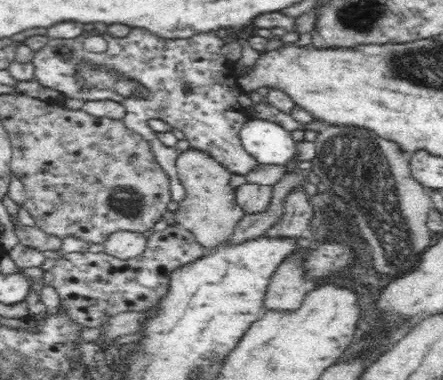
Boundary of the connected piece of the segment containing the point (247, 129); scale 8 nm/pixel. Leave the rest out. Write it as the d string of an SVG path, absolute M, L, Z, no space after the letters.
M262 118L246 121L240 129L239 138L248 155L261 166L285 167L296 151L290 132L280 124Z

